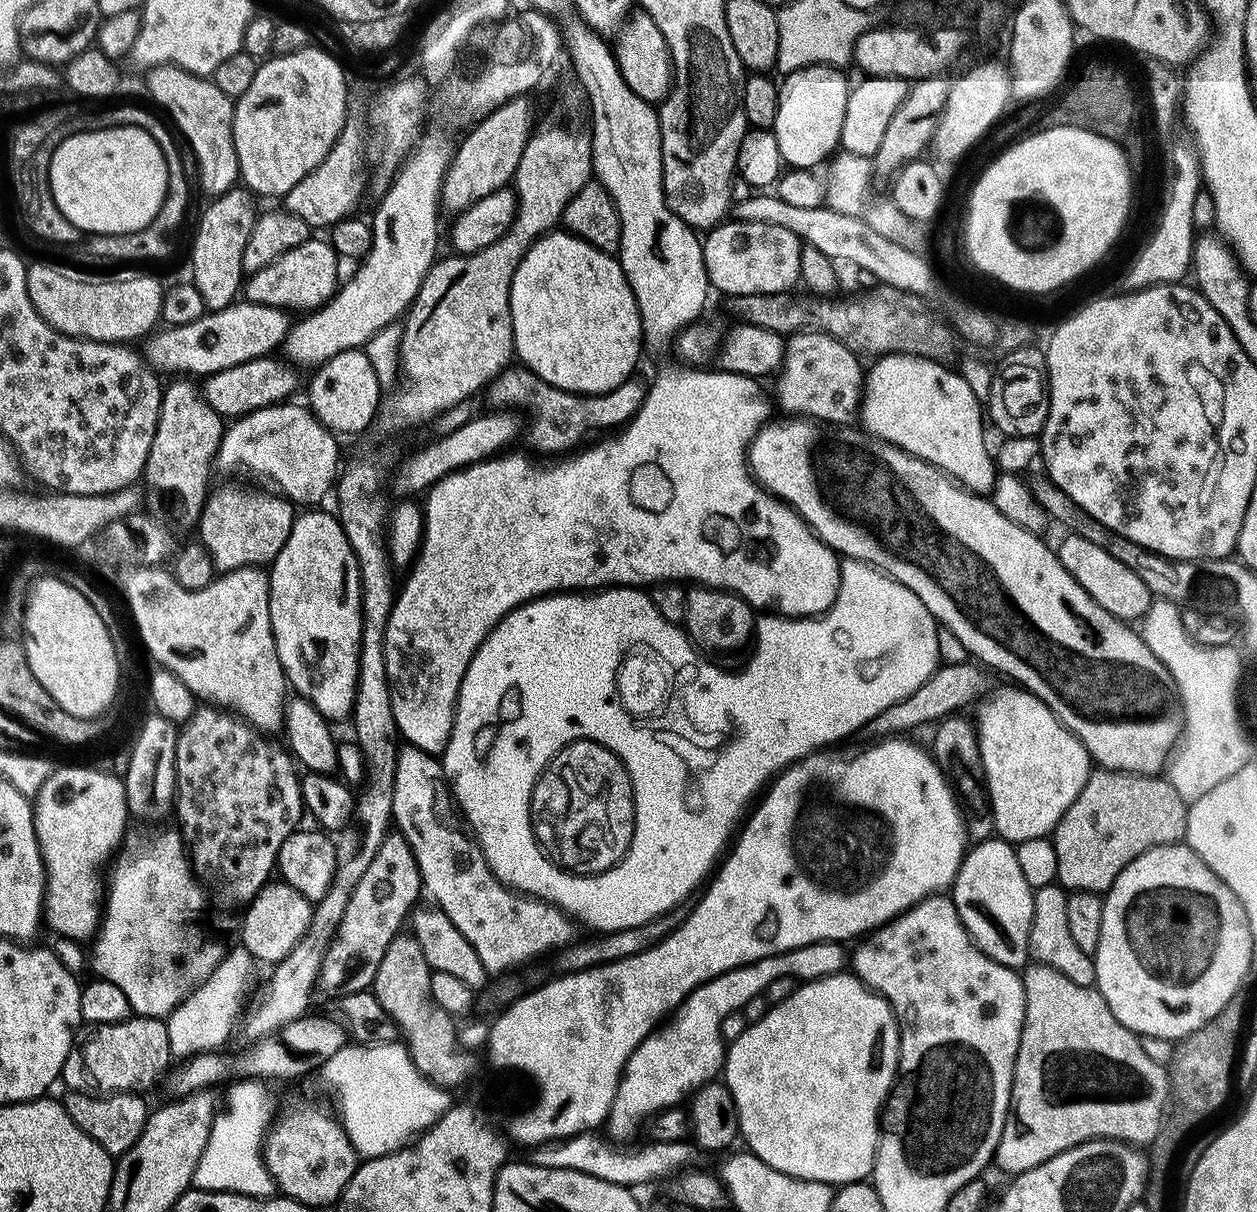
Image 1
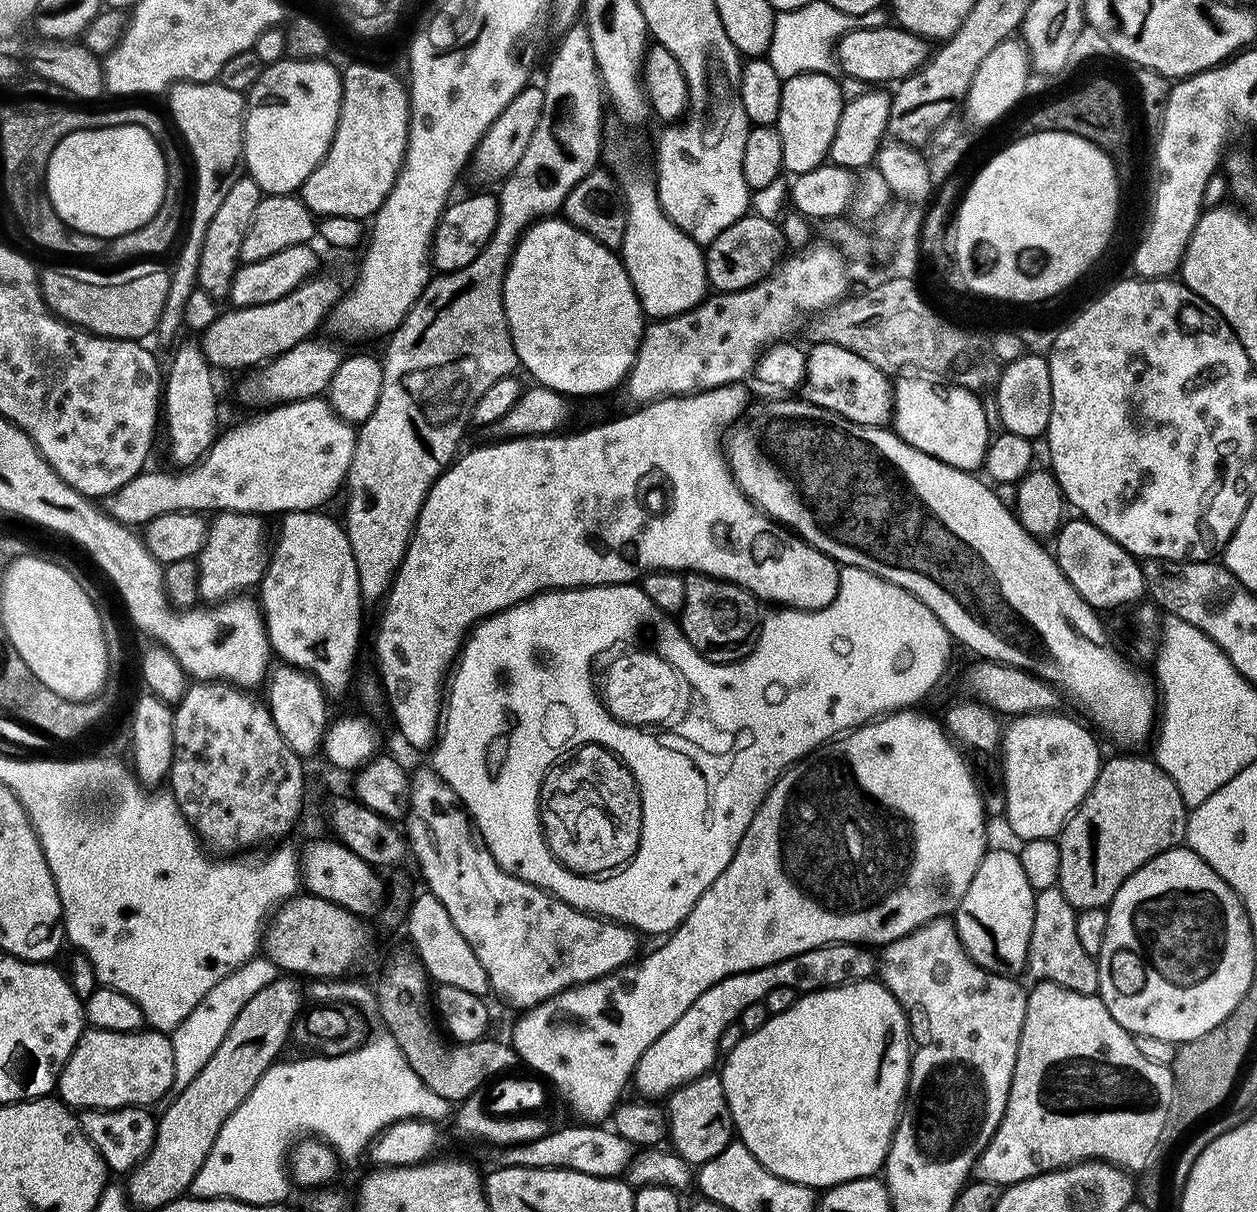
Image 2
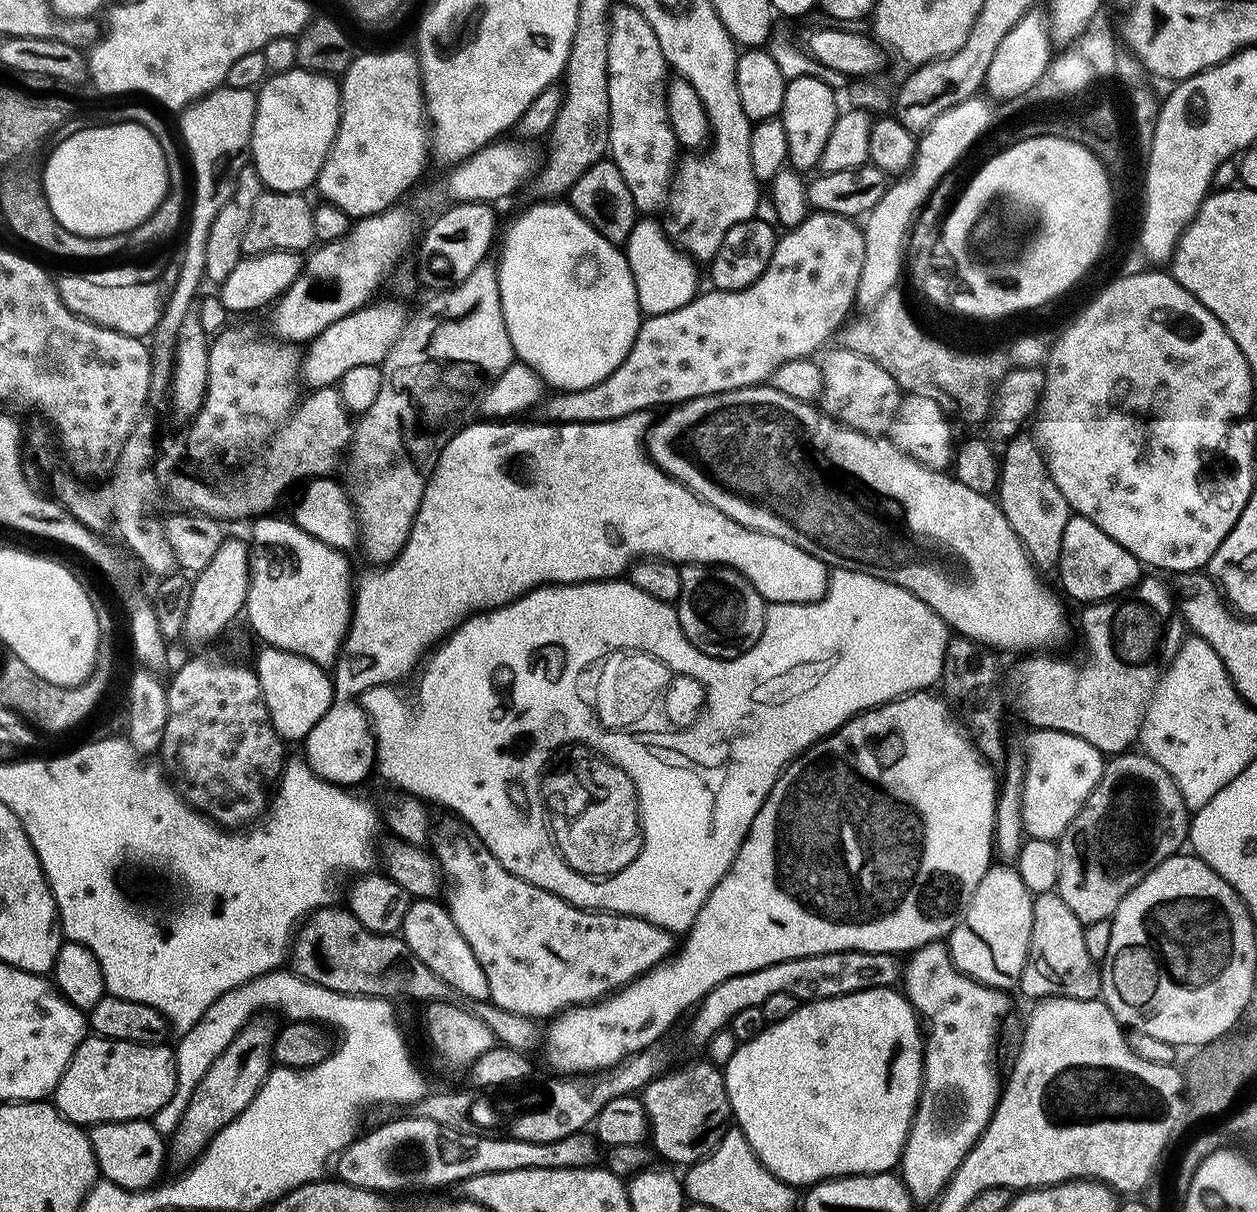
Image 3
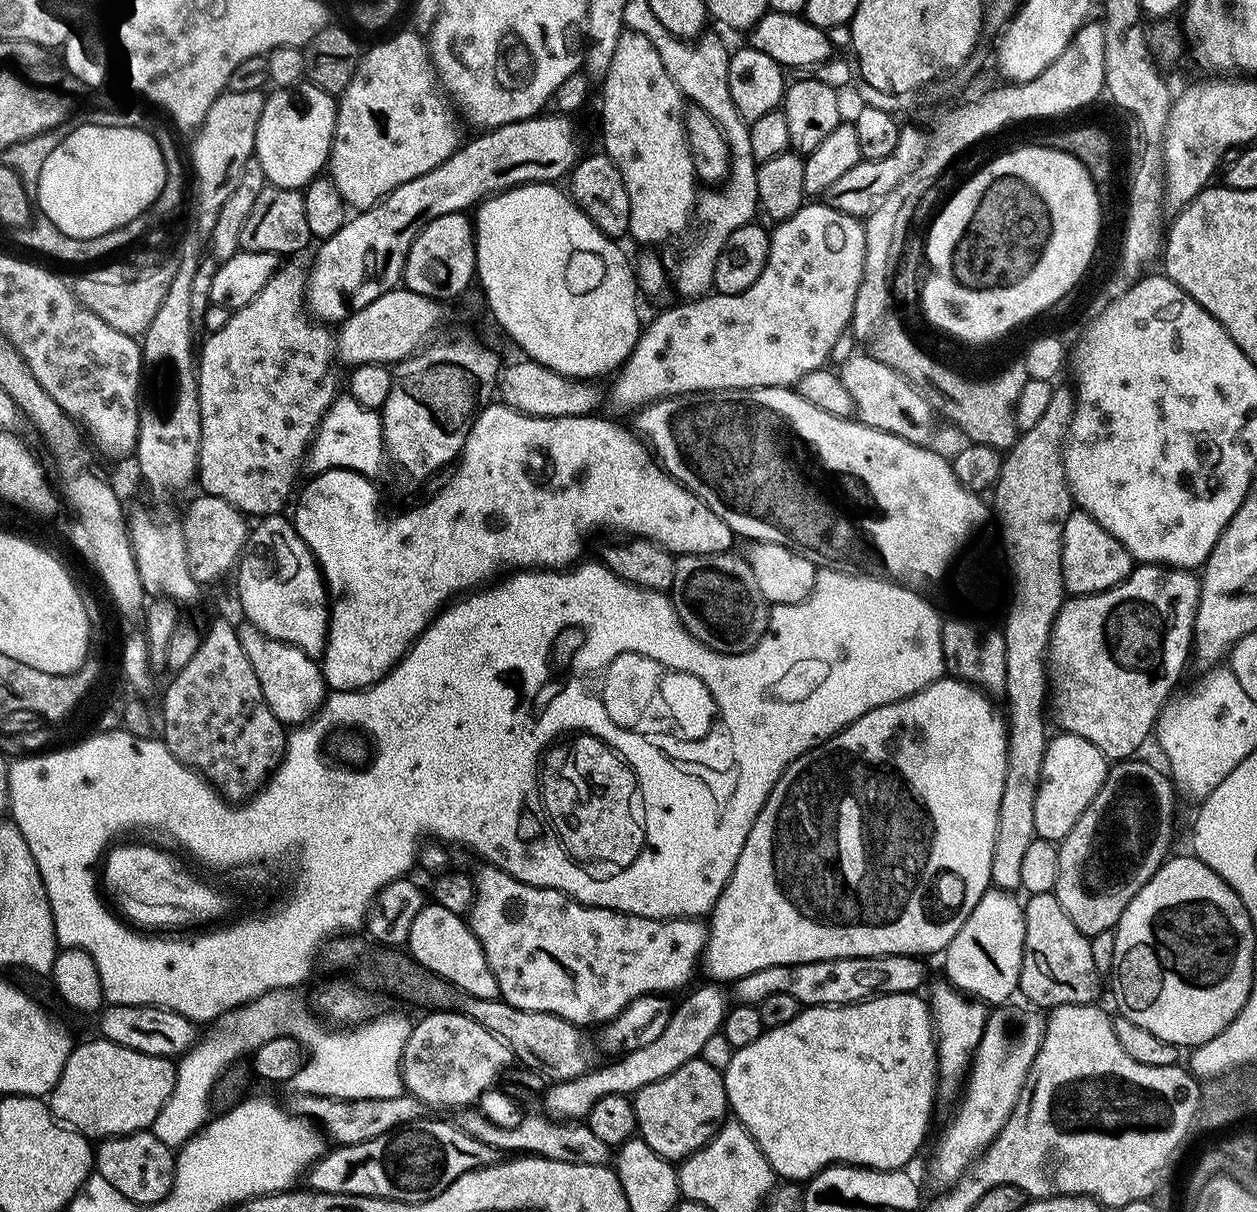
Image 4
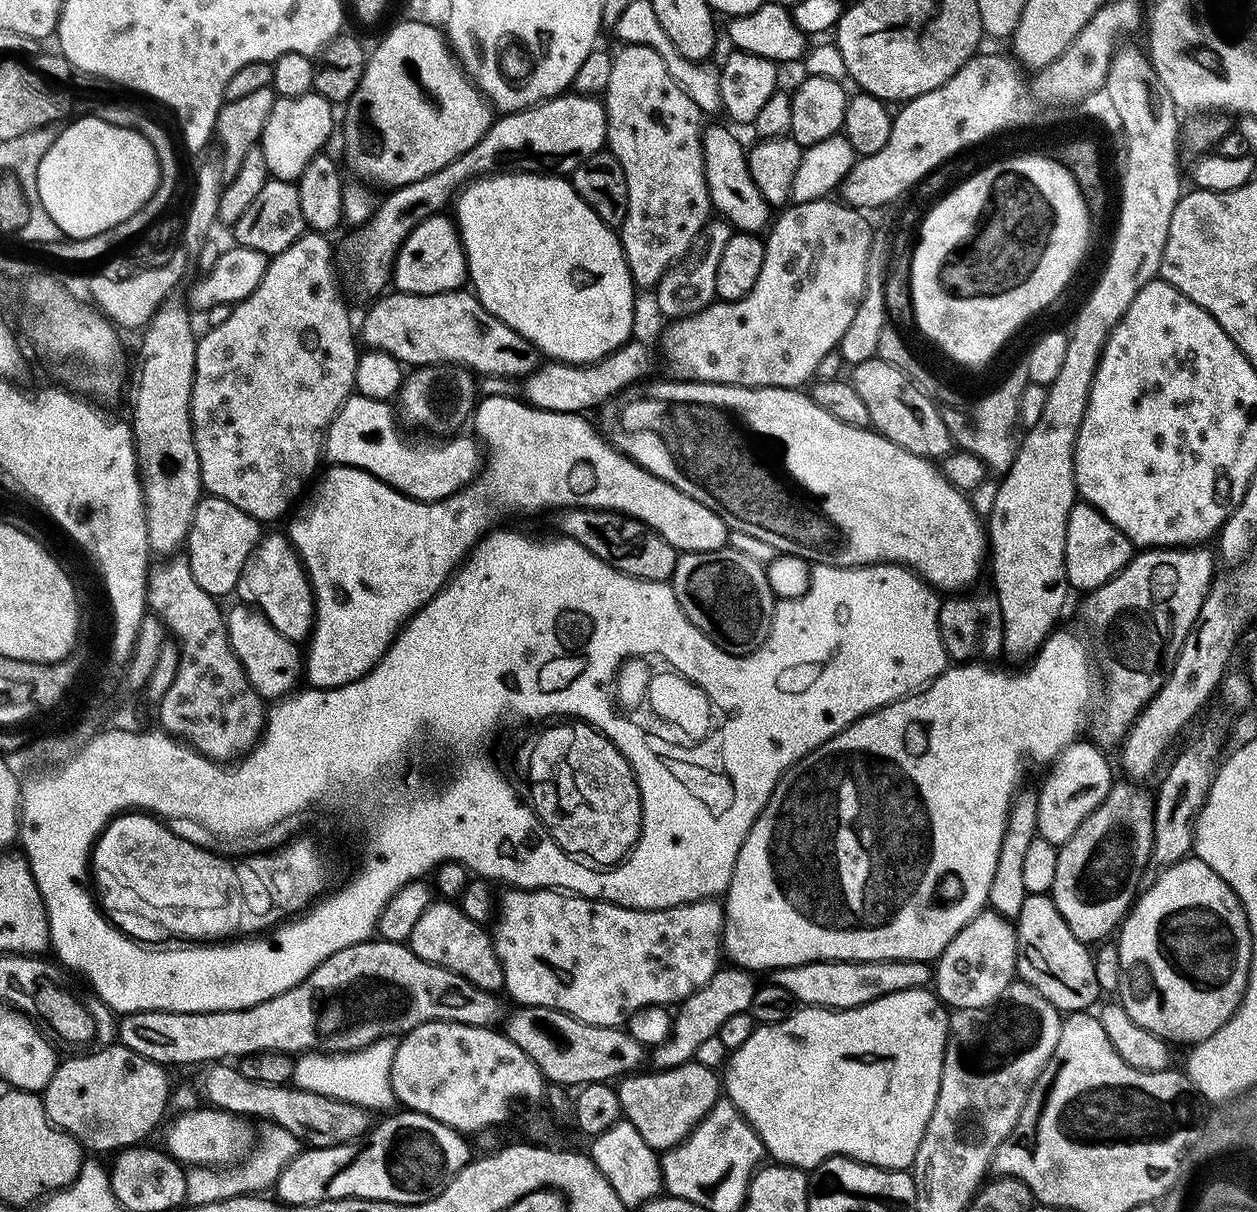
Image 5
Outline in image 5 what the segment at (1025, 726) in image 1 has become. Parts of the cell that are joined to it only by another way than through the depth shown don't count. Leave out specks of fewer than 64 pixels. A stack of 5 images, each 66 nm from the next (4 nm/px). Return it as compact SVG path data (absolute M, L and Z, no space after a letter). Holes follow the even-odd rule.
M1081 738L1076 743L1063 748L1047 769L1044 789L1038 792L1037 833L1046 842L1057 846L1064 844L1082 826L1082 822L1100 805L1102 798L1111 790L1114 783L1112 768L1108 765L1105 749Z

